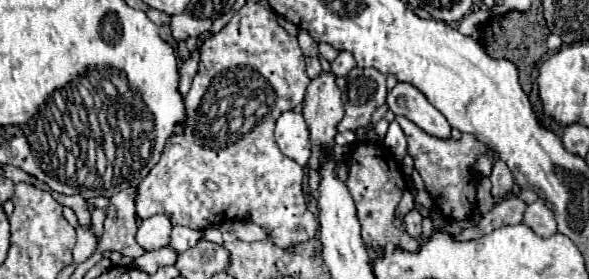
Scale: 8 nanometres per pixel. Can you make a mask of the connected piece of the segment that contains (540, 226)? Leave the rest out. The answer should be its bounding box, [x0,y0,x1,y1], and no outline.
[523,200,557,238]

